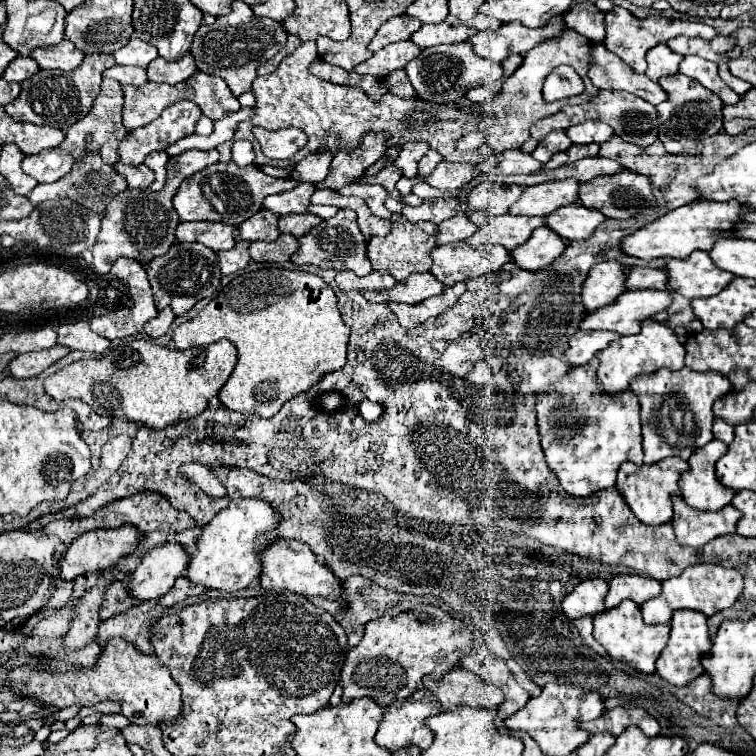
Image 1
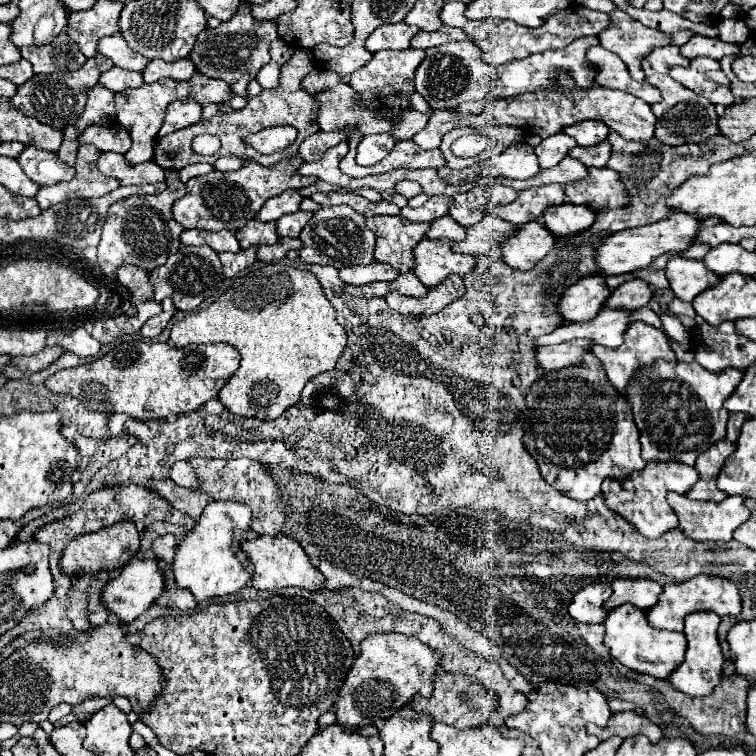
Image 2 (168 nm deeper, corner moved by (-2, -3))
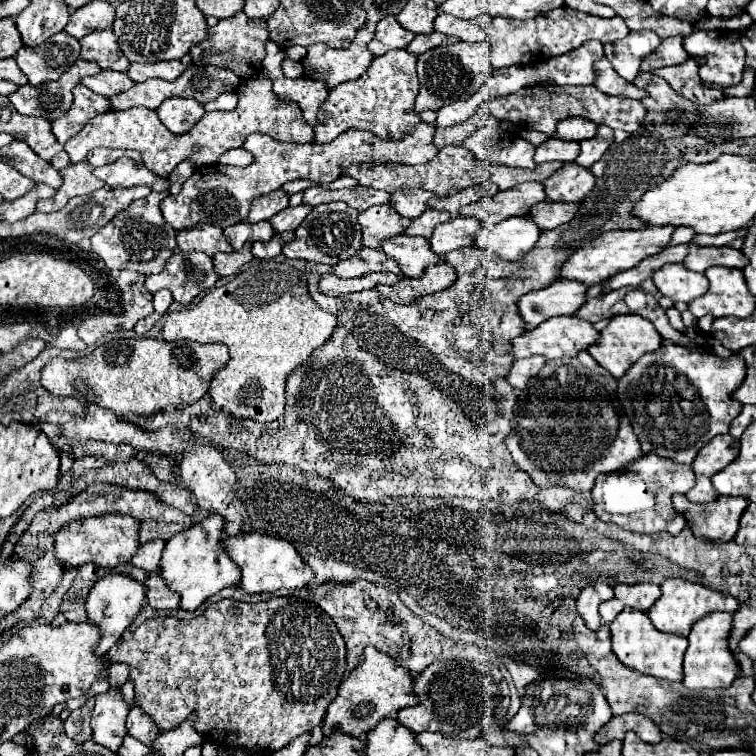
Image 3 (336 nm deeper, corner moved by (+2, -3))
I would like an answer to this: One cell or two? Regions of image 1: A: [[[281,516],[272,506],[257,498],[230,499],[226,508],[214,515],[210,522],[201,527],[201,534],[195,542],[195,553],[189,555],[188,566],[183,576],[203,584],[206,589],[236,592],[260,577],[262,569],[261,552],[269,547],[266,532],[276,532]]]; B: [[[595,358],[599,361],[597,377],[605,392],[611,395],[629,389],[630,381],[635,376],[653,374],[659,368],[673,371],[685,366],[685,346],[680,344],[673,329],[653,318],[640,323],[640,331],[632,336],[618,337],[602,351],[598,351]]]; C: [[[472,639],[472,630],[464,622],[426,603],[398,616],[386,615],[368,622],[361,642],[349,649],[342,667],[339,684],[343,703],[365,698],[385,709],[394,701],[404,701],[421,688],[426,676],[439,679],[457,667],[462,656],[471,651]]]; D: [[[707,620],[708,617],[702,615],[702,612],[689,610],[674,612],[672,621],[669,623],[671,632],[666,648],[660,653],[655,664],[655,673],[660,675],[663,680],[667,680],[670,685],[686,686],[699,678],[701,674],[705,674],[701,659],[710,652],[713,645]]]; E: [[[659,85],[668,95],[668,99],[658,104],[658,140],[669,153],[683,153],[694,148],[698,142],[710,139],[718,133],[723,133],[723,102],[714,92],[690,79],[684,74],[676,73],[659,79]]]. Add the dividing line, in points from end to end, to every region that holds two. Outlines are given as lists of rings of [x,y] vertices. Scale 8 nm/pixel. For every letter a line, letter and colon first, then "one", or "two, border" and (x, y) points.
A: one
B: one
C: one
D: one
E: one

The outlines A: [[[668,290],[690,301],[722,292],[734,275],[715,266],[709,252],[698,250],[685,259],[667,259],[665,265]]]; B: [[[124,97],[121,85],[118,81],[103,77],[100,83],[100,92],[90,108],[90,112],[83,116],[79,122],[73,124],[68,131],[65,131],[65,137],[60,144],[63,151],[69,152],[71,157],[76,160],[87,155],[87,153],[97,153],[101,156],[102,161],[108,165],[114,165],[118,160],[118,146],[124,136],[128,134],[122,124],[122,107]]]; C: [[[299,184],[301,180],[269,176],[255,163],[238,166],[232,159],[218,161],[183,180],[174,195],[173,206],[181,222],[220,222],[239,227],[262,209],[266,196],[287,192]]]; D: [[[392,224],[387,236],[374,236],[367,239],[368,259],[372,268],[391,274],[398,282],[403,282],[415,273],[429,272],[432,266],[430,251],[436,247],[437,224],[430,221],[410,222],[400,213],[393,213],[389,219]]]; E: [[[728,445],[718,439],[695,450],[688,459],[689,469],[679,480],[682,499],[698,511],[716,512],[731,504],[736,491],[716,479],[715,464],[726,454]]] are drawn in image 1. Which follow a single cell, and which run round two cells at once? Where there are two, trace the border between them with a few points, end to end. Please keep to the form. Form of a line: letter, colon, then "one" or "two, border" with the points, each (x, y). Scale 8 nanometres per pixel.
A: one
B: one
C: one
D: one
E: one

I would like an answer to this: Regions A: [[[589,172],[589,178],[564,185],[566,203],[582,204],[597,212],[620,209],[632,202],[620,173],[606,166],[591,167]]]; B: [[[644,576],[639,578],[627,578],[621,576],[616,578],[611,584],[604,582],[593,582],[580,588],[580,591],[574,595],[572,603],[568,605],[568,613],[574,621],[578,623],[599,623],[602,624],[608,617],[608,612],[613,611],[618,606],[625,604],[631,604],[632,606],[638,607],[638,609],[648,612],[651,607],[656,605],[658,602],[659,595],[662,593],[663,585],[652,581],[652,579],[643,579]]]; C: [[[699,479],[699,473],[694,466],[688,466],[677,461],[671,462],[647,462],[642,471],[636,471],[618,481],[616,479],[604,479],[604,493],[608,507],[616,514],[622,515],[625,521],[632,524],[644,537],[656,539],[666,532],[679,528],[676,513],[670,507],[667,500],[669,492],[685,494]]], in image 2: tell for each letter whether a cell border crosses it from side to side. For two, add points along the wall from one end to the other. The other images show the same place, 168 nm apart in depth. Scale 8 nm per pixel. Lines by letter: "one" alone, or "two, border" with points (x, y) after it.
A: one
B: two, border (611, 584), (612, 592), (603, 603), (603, 606), (608, 611)
C: one

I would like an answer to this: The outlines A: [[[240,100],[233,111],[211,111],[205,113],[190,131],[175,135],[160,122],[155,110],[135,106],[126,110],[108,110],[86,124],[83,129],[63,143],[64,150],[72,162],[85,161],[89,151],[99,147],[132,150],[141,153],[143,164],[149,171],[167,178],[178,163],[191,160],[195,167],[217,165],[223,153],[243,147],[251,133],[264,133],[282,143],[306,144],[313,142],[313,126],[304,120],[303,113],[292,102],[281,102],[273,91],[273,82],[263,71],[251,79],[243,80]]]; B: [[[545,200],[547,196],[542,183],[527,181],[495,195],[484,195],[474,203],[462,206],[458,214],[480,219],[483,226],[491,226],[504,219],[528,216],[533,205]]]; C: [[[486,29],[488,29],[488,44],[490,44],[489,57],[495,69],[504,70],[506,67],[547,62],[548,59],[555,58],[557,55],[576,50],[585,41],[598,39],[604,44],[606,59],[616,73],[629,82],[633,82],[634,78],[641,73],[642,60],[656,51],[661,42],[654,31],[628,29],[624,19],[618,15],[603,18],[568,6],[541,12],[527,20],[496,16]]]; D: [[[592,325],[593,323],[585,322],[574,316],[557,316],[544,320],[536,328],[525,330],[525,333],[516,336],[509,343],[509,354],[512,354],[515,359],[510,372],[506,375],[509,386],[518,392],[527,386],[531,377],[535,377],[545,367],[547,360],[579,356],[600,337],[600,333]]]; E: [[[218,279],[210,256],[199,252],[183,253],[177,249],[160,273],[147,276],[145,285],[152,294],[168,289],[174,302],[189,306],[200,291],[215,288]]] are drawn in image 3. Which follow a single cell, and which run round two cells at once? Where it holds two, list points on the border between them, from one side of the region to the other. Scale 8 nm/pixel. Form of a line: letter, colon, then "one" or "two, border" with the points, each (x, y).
A: one
B: one
C: two, border (631, 30), (622, 38), (604, 44)
D: two, border (515, 360), (532, 355), (538, 355), (546, 360)
E: one

